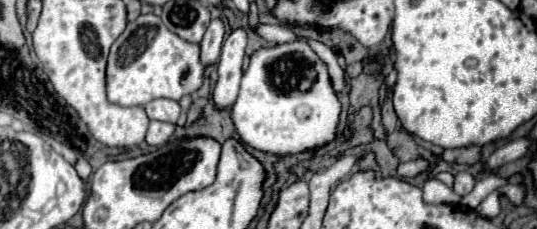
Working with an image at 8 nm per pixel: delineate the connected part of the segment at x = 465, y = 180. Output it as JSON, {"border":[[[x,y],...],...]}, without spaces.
{"border":[[[461,171],[461,173],[457,173],[457,175],[455,175],[453,191],[455,191],[457,195],[467,195],[473,187],[475,187],[475,179],[473,179],[469,173]]]}

